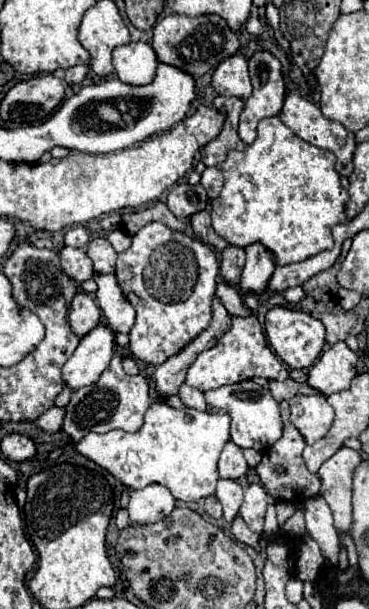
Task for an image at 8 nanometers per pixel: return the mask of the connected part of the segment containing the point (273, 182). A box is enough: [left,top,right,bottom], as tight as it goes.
[210,115,348,265]

